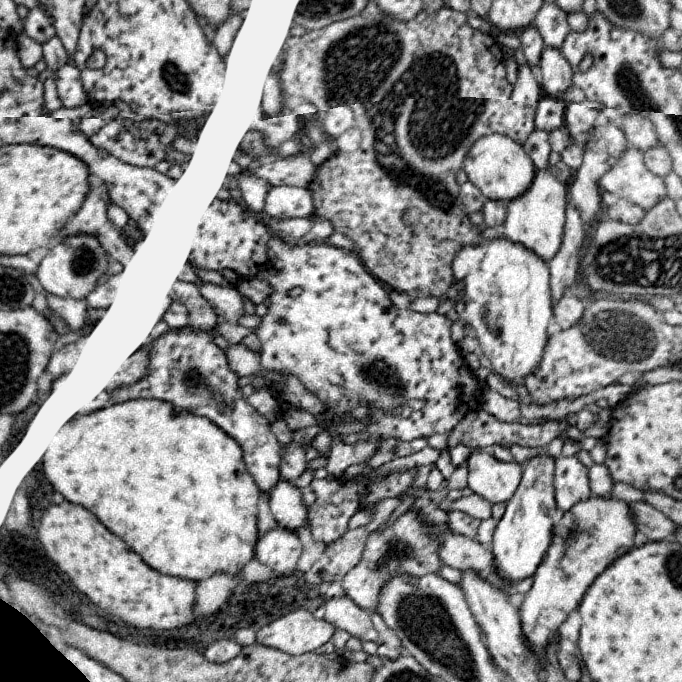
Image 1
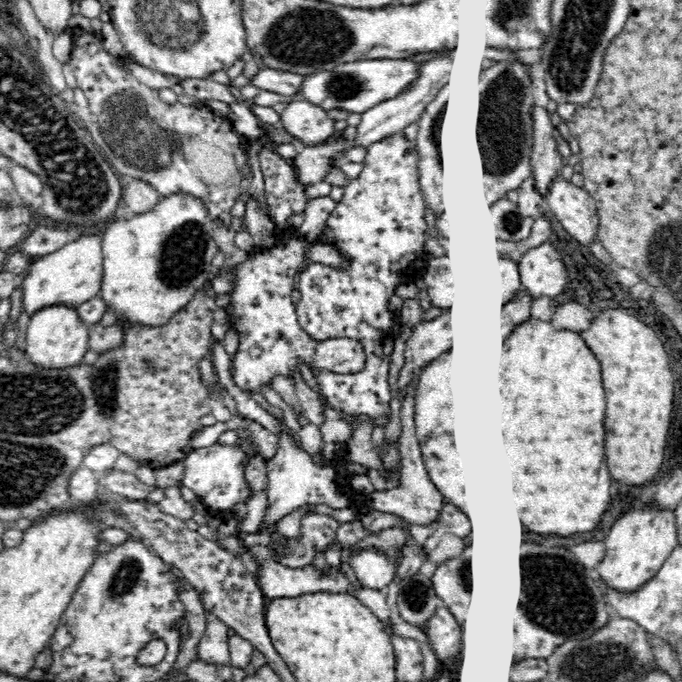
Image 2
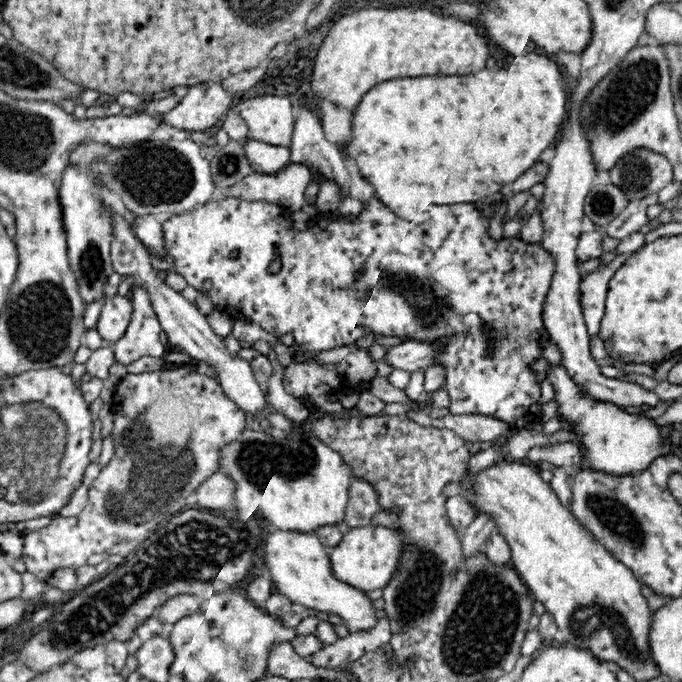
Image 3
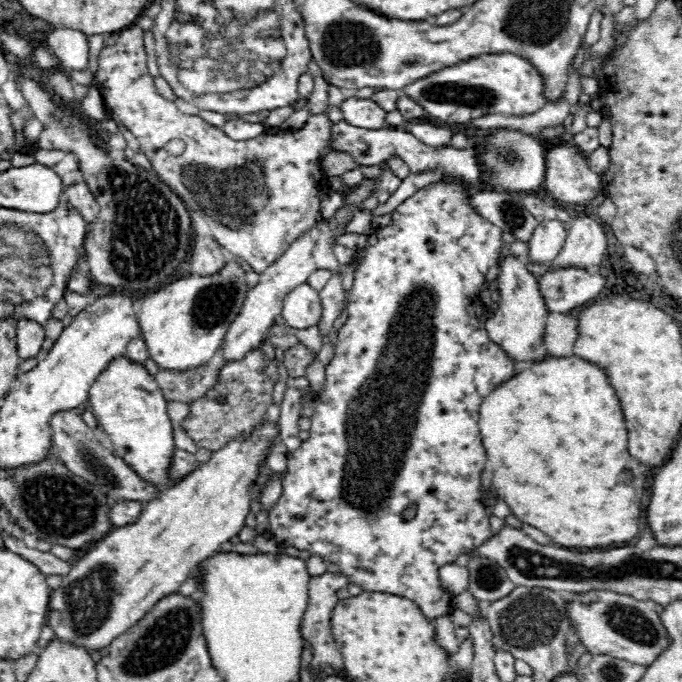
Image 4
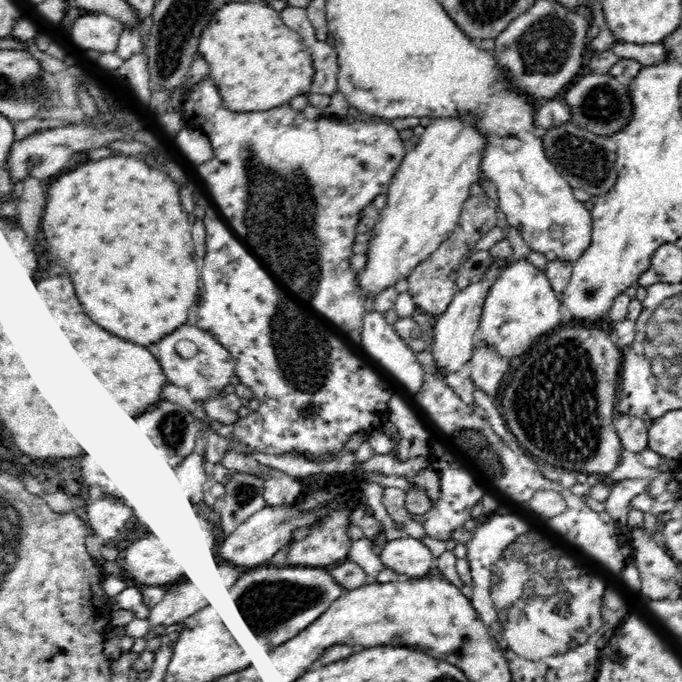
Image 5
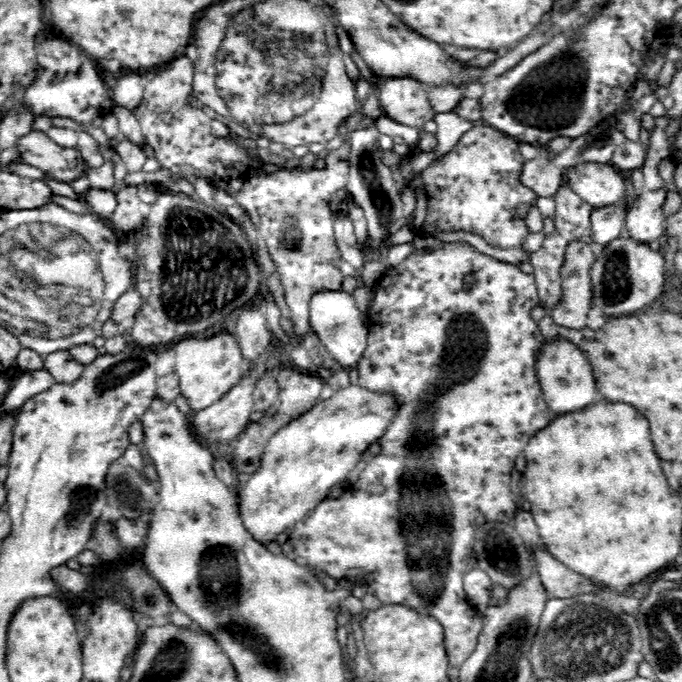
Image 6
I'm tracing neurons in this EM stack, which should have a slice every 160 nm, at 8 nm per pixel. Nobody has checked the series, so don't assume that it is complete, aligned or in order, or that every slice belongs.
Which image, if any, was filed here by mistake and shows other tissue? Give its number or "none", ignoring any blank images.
none

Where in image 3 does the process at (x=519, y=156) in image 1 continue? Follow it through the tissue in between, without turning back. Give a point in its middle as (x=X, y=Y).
(x=366, y=558)

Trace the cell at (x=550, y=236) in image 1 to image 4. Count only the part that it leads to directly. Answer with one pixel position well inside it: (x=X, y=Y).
(x=22, y=435)

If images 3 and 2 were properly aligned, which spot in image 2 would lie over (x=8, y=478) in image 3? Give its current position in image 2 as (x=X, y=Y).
(x=143, y=3)

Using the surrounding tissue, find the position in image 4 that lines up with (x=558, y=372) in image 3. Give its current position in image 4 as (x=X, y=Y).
(x=324, y=561)

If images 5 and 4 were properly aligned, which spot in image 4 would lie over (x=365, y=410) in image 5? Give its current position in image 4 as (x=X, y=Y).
(x=373, y=247)

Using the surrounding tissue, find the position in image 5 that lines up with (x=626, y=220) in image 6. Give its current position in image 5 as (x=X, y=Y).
(x=127, y=539)

